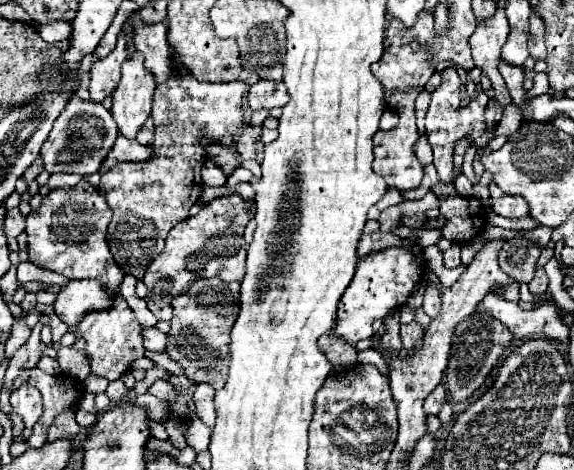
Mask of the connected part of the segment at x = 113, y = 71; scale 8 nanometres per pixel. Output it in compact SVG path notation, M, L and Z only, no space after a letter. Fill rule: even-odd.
M119 34L117 46L115 50L99 60L93 68L91 68L91 100L93 102L103 102L107 96L113 94L115 86L121 80L121 64L127 60L127 52L125 52L125 38L123 34Z

